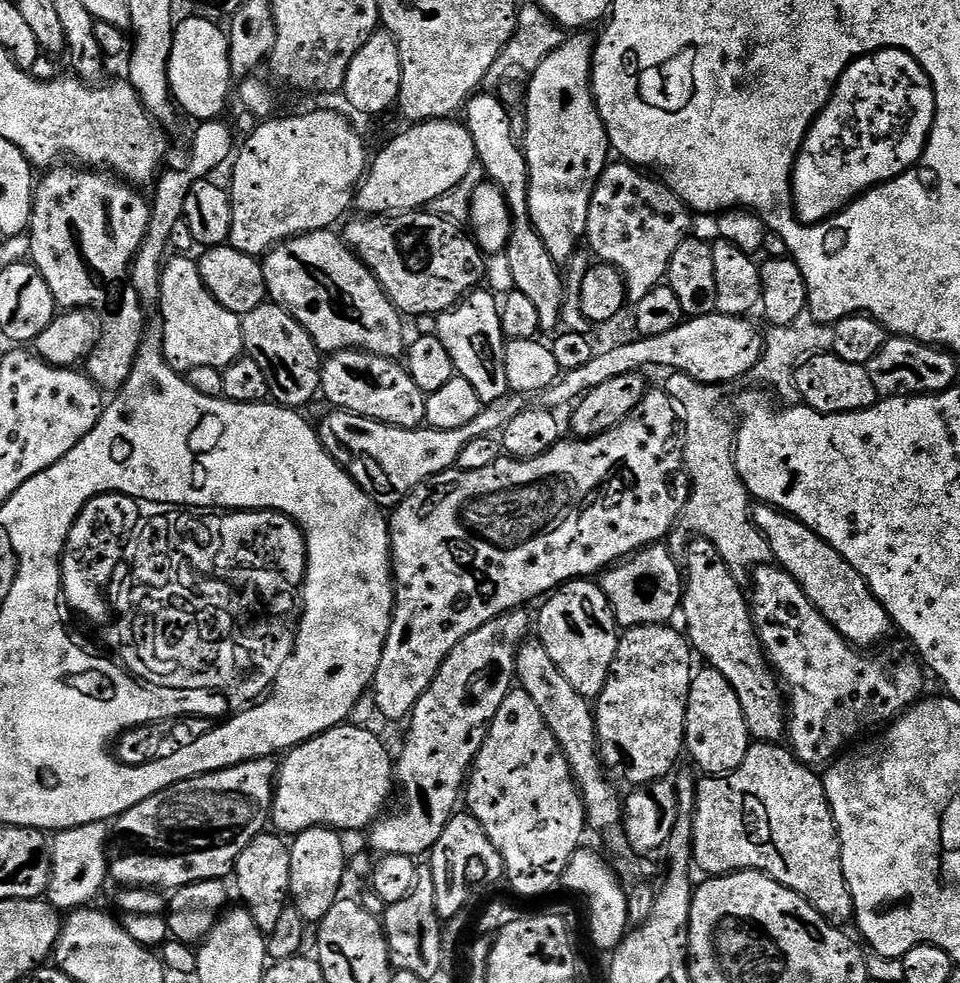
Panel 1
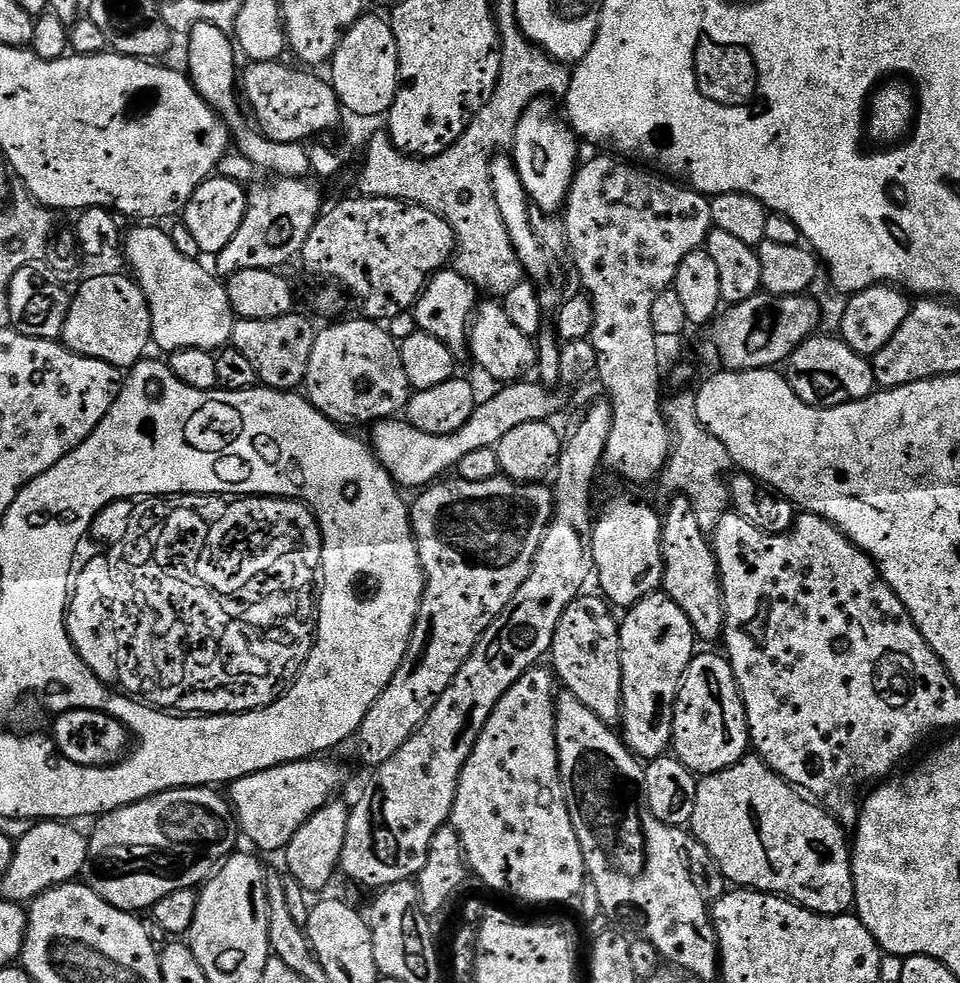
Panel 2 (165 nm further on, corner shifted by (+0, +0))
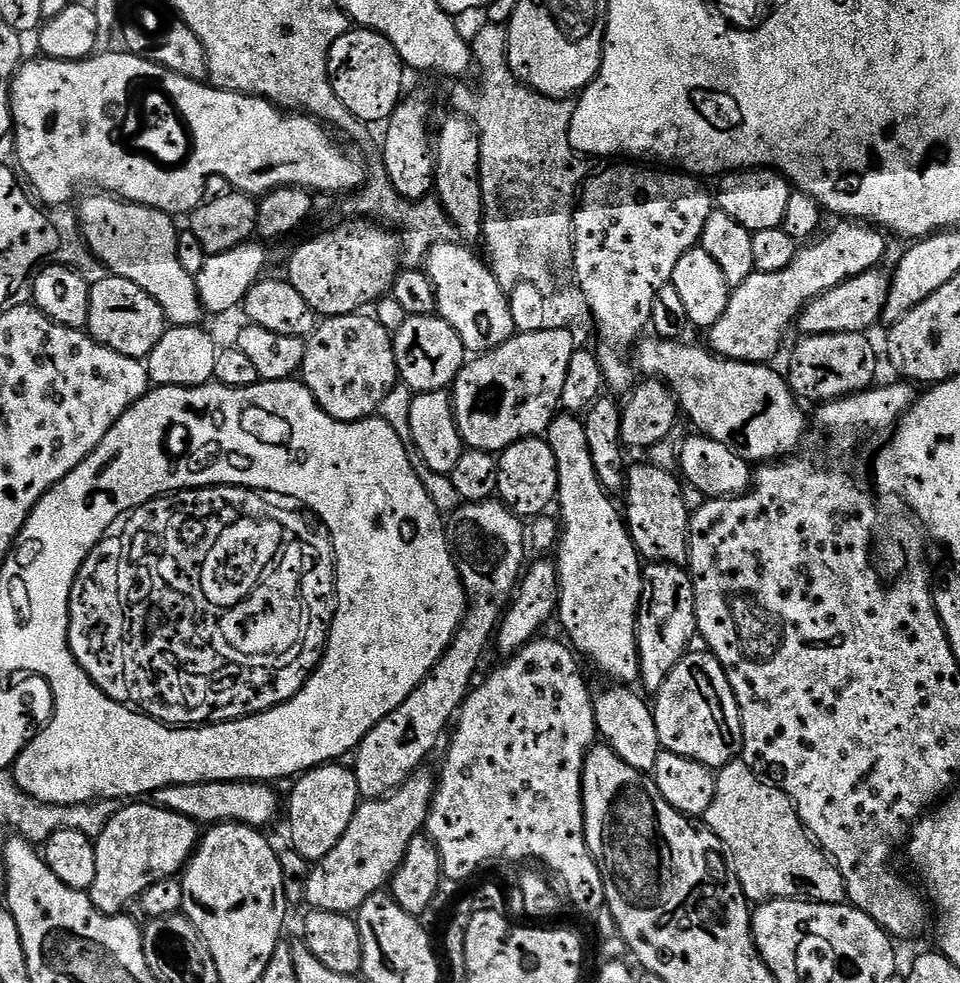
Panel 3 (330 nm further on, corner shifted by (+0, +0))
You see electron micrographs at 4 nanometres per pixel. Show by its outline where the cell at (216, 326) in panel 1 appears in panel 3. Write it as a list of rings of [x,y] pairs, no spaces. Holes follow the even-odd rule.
[[[95,194],[88,196],[78,207],[79,233],[89,252],[108,268],[109,273],[122,278],[130,278],[134,286],[142,286],[158,306],[162,306],[162,314],[169,325],[177,328],[190,328],[199,325],[206,313],[200,302],[196,289],[196,277],[186,274],[182,262],[178,262],[178,228],[174,226],[173,217],[157,208],[147,208],[141,204],[129,204],[111,194]]]

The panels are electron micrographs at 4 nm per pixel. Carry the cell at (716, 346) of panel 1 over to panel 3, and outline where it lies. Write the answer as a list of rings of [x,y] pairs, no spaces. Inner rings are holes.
[[[880,270],[864,272],[860,276],[853,276],[844,284],[839,284],[834,290],[814,298],[801,310],[798,317],[801,333],[804,336],[829,336],[839,332],[867,333],[881,321],[884,315],[884,303],[888,297],[887,275],[883,276]]]

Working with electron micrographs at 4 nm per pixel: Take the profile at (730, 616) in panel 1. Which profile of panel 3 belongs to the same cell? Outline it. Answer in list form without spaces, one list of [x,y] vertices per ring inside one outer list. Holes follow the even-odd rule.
[[[636,464],[631,468],[632,465],[626,472],[622,497],[628,532],[636,541],[636,551],[648,562],[687,565],[690,509],[684,501],[685,485],[656,464]]]

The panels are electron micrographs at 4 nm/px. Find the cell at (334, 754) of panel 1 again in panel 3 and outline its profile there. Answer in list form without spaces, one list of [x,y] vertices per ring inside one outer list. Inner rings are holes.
[[[203,780],[193,784],[171,784],[160,788],[154,793],[154,803],[159,808],[170,810],[174,814],[182,814],[186,818],[196,821],[200,826],[215,826],[217,824],[245,824],[251,828],[267,829],[267,824],[276,816],[276,811],[281,811],[282,800],[276,797],[276,792],[271,783],[257,782],[255,780]]]

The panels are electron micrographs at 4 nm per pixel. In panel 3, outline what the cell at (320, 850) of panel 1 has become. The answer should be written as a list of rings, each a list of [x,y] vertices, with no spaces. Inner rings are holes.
[[[333,762],[312,768],[293,783],[297,784],[293,786],[288,800],[286,796],[288,836],[292,839],[289,840],[290,846],[309,862],[326,858],[326,854],[338,846],[342,834],[346,834],[350,826],[350,818],[354,818],[356,808],[362,803],[355,771],[351,767],[343,768],[342,765]]]

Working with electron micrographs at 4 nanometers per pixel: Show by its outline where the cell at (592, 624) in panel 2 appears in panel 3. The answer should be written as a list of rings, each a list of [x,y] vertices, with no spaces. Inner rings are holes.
[[[612,686],[609,692],[599,693],[597,691],[595,693],[592,705],[596,715],[596,731],[602,737],[603,743],[612,748],[614,754],[618,754],[618,758],[622,758],[622,762],[626,762],[626,766],[639,772],[651,773],[653,766],[658,762],[658,754],[662,751],[658,738],[658,726],[654,722],[654,714],[649,701],[644,701],[645,697],[639,691],[636,693],[631,692],[632,690],[628,686]]]

